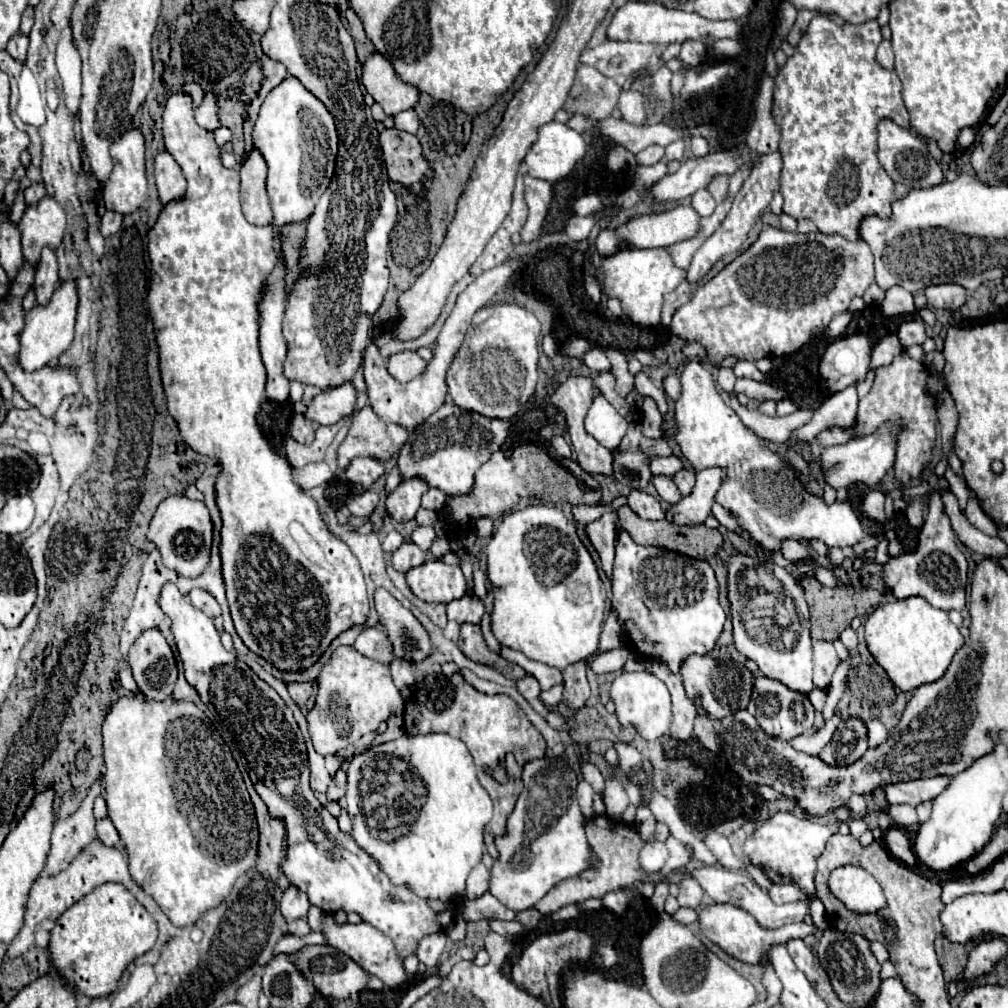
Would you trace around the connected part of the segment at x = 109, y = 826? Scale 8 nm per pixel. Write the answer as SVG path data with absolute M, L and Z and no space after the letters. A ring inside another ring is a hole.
M103 818L103 820L97 822L97 836L109 848L119 846L119 834L117 834L117 830L115 830L115 826L113 826L113 822L109 818Z

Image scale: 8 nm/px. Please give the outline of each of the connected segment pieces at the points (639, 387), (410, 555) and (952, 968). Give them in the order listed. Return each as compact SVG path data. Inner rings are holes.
M637 372L635 376L635 390L643 396L653 396L657 400L657 406L659 406L659 412L663 418L667 418L669 414L669 408L667 408L667 402L665 402L665 392L659 390L657 386L653 386L653 382L649 380L649 376L643 376L643 372Z
M407 542L407 544L401 544L395 554L391 556L391 566L397 570L397 572L407 572L415 566L421 566L425 562L425 552L415 546L413 542Z
M943 934L937 936L935 952L937 952L937 958L941 962L941 968L943 968L943 974L945 974L945 982L961 978L961 972L965 970L965 960L967 960L969 948L971 948L971 944L951 942Z

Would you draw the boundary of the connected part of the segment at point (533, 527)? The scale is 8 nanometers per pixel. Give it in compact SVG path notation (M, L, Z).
M527 506L523 510L505 514L485 552L487 576L493 584L495 594L491 624L499 644L519 650L531 660L557 666L559 670L567 668L573 662L589 658L597 650L603 606L607 606L607 592L593 558L575 532L575 524L565 518L561 510L547 506Z

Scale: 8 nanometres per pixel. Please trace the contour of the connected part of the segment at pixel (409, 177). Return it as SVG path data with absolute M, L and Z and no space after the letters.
M391 128L381 132L379 142L383 148L385 166L391 182L413 186L423 180L429 170L429 164L415 134Z

